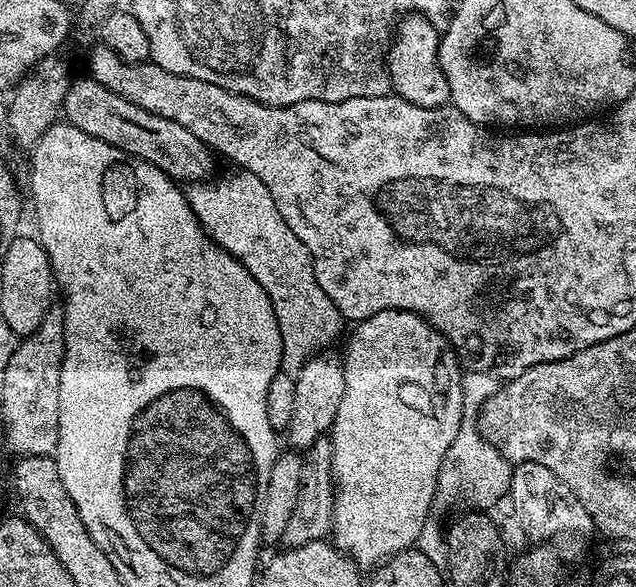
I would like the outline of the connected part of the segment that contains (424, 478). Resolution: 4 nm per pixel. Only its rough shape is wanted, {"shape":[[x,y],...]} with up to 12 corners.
{"shape":[[411,311],[361,320],[328,432],[332,542],[411,550],[463,368]]}

